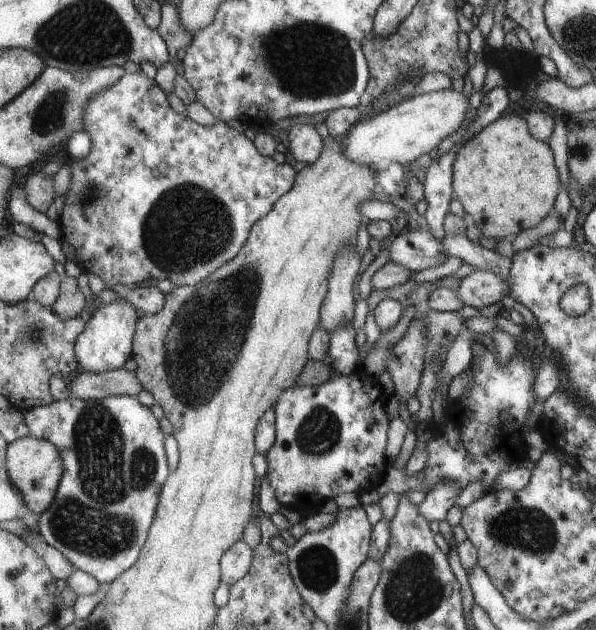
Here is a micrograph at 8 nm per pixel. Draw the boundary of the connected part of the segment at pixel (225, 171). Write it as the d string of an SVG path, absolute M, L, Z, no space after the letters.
M128 73L117 82L116 86L102 91L96 95L88 107L84 116L86 129L93 136L93 153L84 160L73 159L67 149L59 149L51 157L63 157L63 166L73 160L71 180L72 187L68 191L67 205L59 219L64 231L64 239L76 249L77 261L83 263L88 272L100 276L107 287L113 289L119 283L127 286L144 285L155 283L162 279L169 279L174 286L194 286L211 275L215 269L219 269L223 263L236 257L243 244L248 241L249 230L257 221L267 215L276 201L295 185L295 169L286 161L279 164L273 160L272 156L265 156L261 151L257 151L254 141L249 141L243 133L231 129L223 121L217 121L213 126L204 127L193 122L189 117L184 117L176 113L169 102L167 94L159 87L154 79L141 73Z

